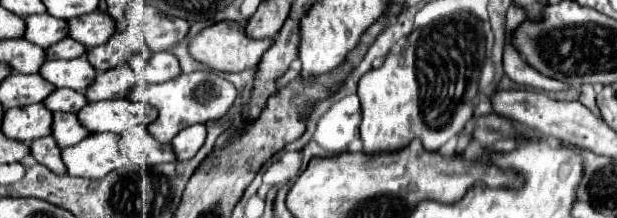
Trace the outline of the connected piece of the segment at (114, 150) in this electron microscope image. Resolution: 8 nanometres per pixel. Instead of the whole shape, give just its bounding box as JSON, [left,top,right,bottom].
[62,133,122,179]

